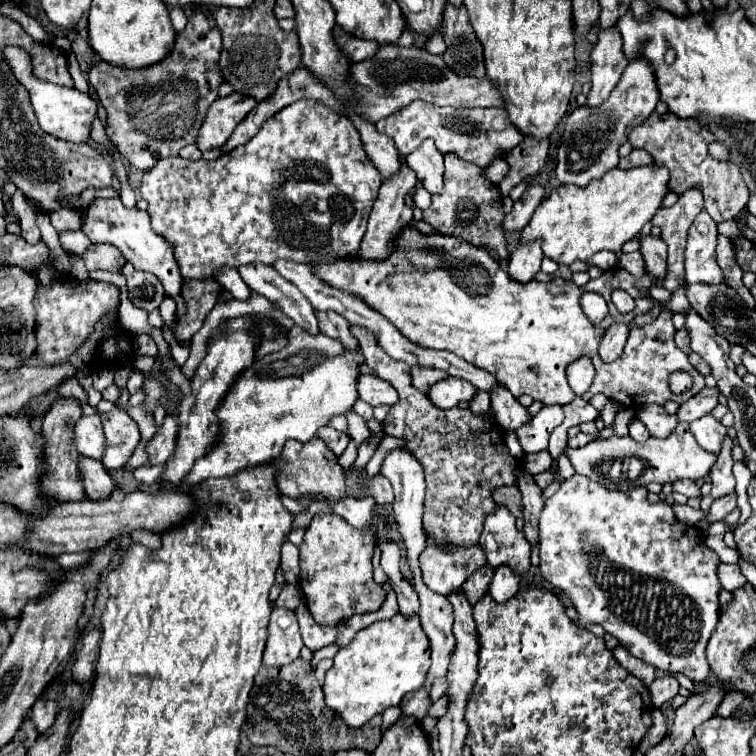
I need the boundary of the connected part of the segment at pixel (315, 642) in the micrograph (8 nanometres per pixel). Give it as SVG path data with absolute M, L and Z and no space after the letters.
M300 605L295 610L295 614L298 625L300 625L300 635L304 639L304 645L310 651L318 651L318 649L334 643L336 627L322 627L322 625L318 625L306 605Z

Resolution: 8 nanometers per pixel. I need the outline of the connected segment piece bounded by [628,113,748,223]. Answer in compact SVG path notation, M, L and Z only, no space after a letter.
M674 113L650 115L644 123L632 129L628 135L632 147L644 147L656 165L666 165L670 171L670 191L684 193L690 187L698 187L704 195L704 211L712 215L716 223L738 219L740 211L746 207L748 191L742 183L738 167L728 161L716 161L708 155L708 143L714 141L712 133L694 123L694 119L678 119Z

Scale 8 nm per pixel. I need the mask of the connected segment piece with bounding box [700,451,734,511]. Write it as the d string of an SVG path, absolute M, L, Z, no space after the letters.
M722 451L718 453L716 463L710 469L710 479L712 479L712 493L708 497L702 497L700 509L708 511L712 501L724 495L730 495L734 491L734 475L732 475L732 453L730 451Z

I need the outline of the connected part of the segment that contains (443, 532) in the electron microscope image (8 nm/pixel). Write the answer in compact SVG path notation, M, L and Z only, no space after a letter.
M408 373L394 375L392 385L398 391L400 401L384 419L384 431L386 435L406 439L406 449L424 465L424 529L430 535L430 543L452 543L460 547L476 545L486 513L496 507L490 491L498 485L514 485L518 461L506 451L504 431L486 415L476 417L460 407L438 409L424 393L412 387Z

